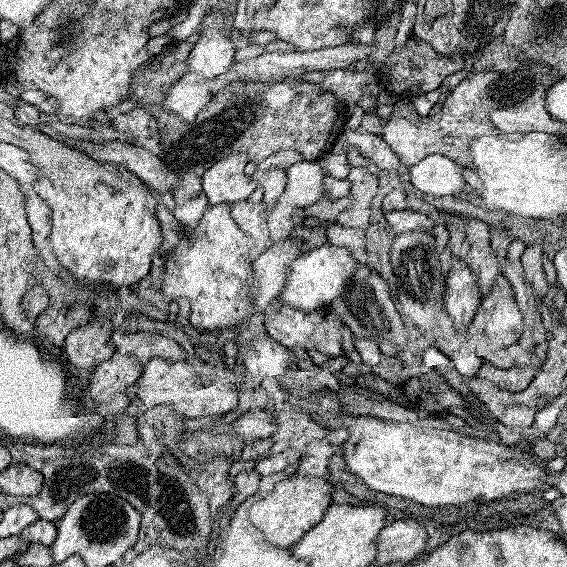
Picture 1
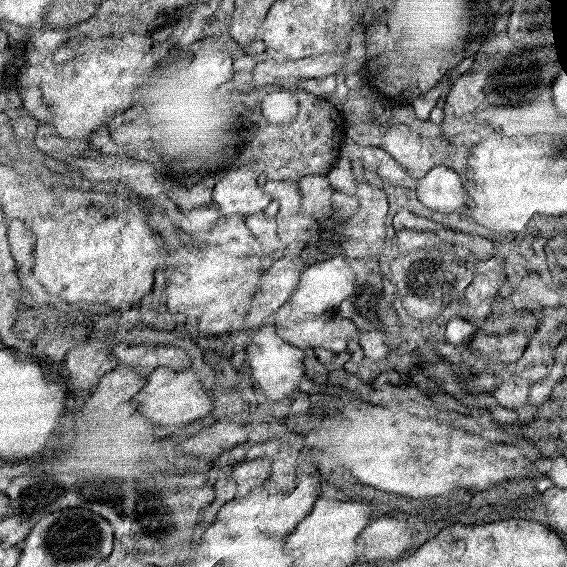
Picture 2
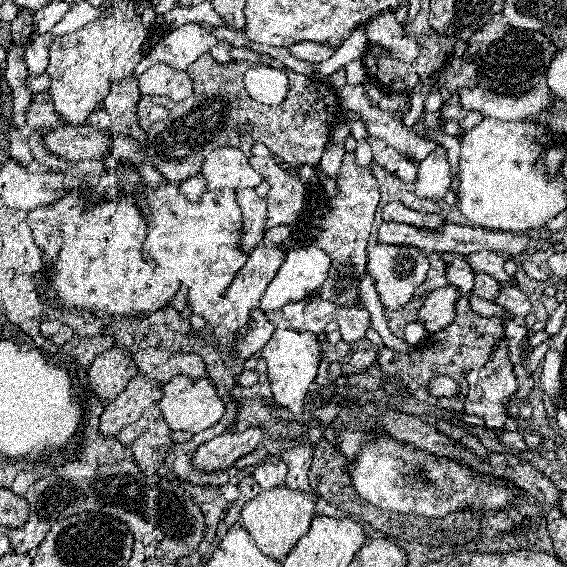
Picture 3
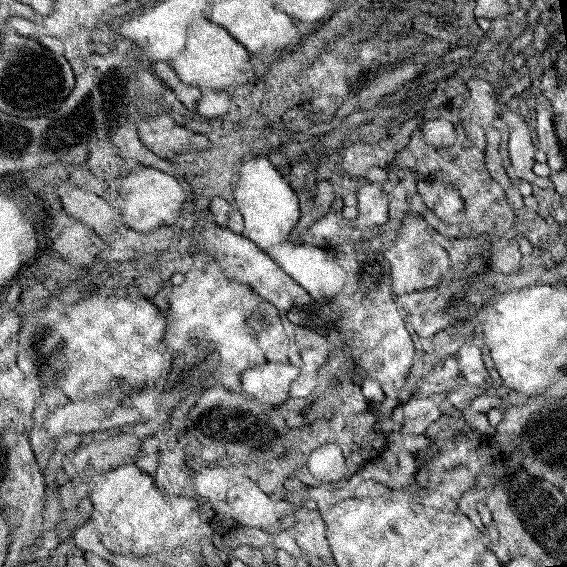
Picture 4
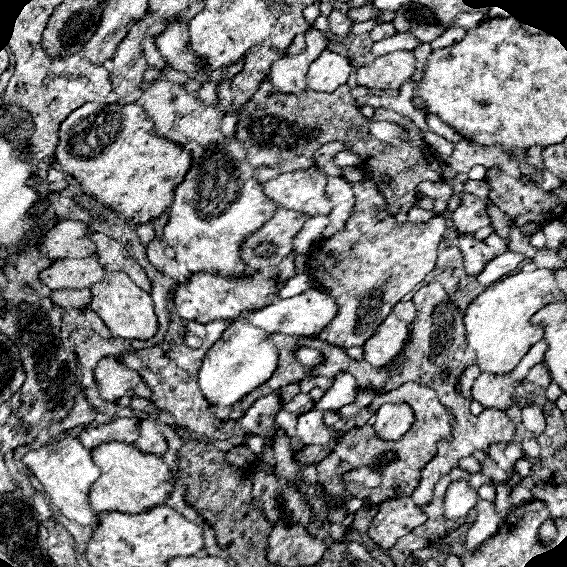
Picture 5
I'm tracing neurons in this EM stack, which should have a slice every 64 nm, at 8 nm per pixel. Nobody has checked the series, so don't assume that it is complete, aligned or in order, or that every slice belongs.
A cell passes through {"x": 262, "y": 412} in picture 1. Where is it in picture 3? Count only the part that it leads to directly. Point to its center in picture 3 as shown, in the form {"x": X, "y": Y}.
{"x": 218, "y": 454}

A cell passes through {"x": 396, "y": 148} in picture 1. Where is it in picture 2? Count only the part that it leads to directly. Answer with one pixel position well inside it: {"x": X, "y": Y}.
{"x": 461, "y": 131}

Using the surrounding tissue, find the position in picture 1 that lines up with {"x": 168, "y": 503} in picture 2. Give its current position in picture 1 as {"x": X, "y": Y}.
{"x": 188, "y": 499}

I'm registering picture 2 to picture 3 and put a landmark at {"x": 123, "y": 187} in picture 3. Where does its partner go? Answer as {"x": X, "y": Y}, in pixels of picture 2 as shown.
{"x": 131, "y": 207}

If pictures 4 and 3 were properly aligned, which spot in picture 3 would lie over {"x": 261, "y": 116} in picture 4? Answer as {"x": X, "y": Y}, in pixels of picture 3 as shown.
{"x": 307, "y": 456}

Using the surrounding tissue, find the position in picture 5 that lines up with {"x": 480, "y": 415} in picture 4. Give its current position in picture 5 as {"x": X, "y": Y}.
{"x": 526, "y": 235}

